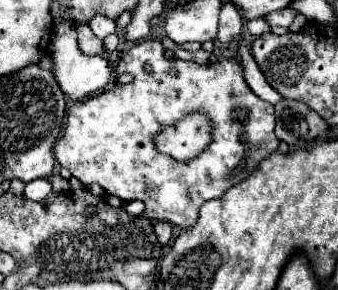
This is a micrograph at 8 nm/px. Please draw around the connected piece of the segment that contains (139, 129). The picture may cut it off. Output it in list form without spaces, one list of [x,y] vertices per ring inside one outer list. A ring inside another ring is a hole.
[[[142,39],[138,41],[128,53],[124,53],[116,65],[116,73],[136,73],[132,83],[126,85],[114,85],[108,91],[100,93],[100,97],[92,97],[88,101],[82,101],[78,105],[72,105],[66,119],[66,131],[54,145],[54,157],[56,161],[68,169],[76,179],[80,179],[84,185],[98,183],[104,187],[106,193],[120,197],[122,201],[144,201],[146,205],[146,217],[152,221],[168,221],[172,225],[178,225],[180,229],[188,229],[196,225],[200,207],[210,199],[220,199],[232,185],[236,185],[246,173],[256,169],[256,165],[274,153],[278,149],[278,137],[274,135],[274,107],[260,97],[252,93],[248,83],[244,81],[244,67],[236,59],[220,59],[216,63],[194,63],[194,61],[182,61],[182,59],[170,59],[172,63],[166,63],[160,69],[160,59],[164,57],[164,49],[154,39]],[[150,63],[150,73],[144,71],[144,65]],[[236,109],[246,109],[246,119],[238,121],[234,117]],[[188,113],[204,113],[212,121],[212,141],[208,143],[208,149],[200,153],[200,157],[194,157],[194,161],[176,161],[174,157],[168,157],[156,149],[156,133],[160,129],[174,125],[180,121],[180,117],[186,117]],[[246,133],[250,147],[246,149],[240,143],[240,135]],[[248,157],[248,165],[244,167],[244,173],[234,173],[234,169],[240,165],[240,161]]]

